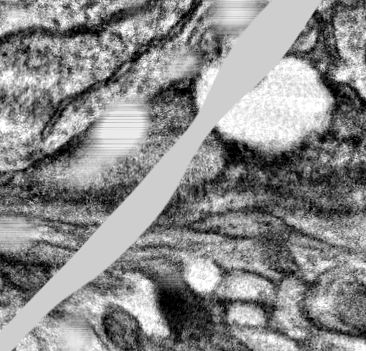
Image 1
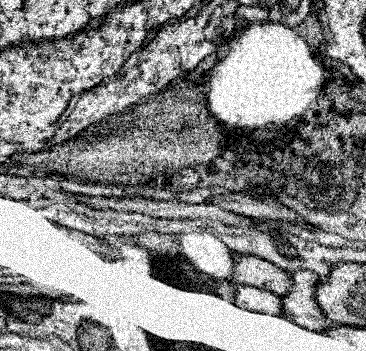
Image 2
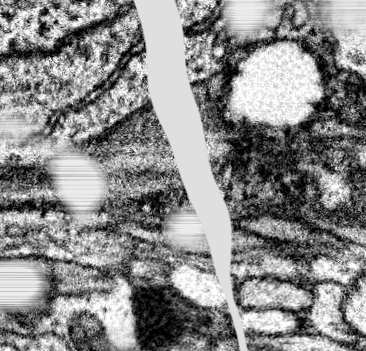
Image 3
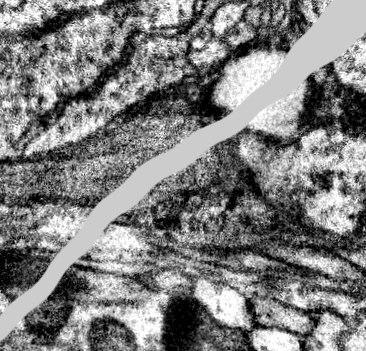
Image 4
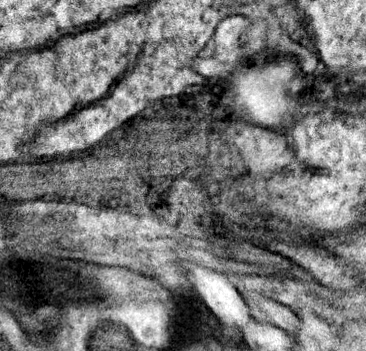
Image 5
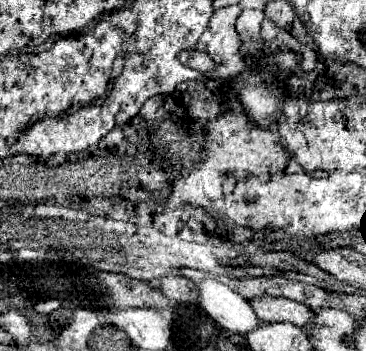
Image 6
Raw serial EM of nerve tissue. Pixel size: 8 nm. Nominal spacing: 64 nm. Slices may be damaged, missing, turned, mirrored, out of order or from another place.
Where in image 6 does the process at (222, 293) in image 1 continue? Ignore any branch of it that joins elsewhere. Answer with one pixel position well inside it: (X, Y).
(277, 310)

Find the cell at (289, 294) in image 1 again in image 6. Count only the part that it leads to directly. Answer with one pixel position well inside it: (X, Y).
(330, 331)

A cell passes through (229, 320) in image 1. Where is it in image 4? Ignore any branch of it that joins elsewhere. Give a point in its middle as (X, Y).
(282, 343)

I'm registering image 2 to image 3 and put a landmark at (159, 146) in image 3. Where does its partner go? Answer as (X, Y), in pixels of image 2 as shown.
(181, 123)

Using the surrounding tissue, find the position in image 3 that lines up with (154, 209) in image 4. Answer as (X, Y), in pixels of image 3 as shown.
(140, 201)

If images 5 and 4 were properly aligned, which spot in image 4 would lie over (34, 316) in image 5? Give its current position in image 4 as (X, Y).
(42, 314)

